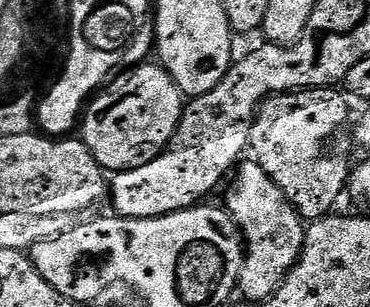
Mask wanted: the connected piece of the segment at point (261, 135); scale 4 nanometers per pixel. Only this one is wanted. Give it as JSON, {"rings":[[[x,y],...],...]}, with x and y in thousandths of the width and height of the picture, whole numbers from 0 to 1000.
{"rings":[[[884,283],[732,309],[708,332],[686,384],[686,404],[676,410],[670,485],[684,521],[695,524],[703,544],[714,544],[722,570],[773,629],[795,678],[838,726],[859,720],[900,684],[892,678],[911,661],[914,638],[938,625],[951,560],[951,537],[930,515],[870,511],[881,498],[881,469],[932,414],[935,391],[946,381],[946,355],[932,329],[938,319],[922,300],[914,306],[914,296],[911,287]]]}

